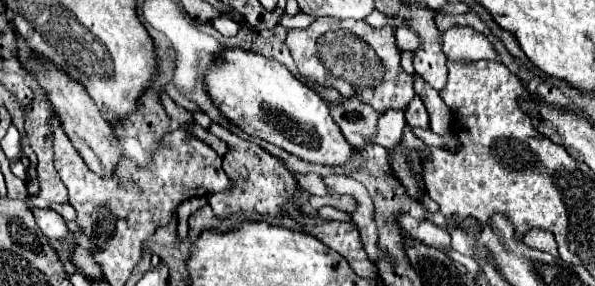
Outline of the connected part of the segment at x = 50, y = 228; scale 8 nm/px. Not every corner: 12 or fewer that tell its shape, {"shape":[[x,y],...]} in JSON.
{"shape":[[33,209],[51,241],[71,235],[67,221],[51,209]]}

